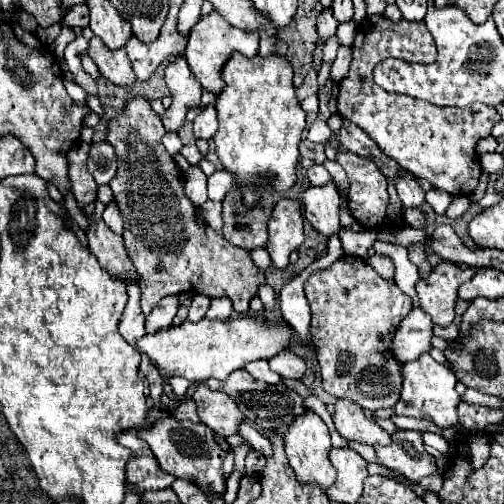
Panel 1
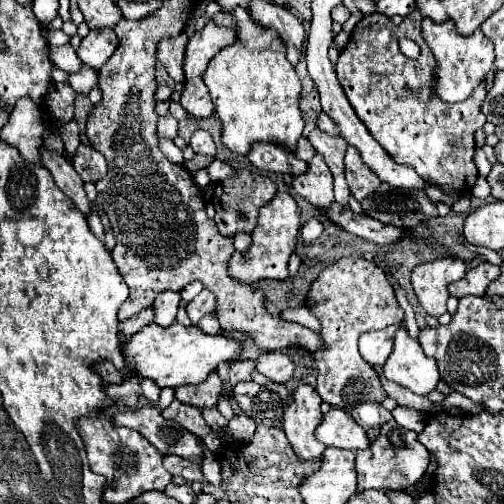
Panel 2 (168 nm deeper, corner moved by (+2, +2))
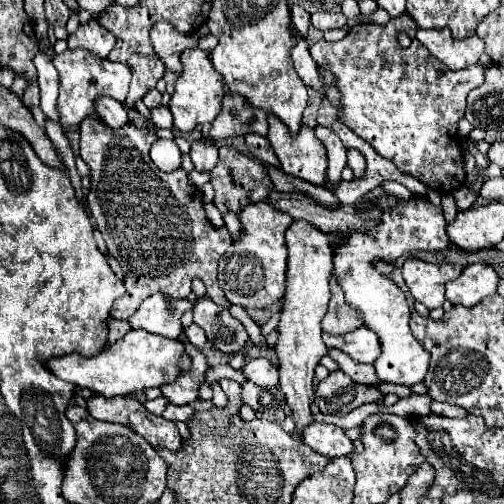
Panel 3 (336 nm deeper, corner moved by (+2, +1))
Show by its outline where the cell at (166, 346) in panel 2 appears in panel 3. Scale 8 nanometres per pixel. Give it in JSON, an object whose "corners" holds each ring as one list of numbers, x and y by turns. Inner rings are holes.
{"corners":[[130,329,120,341,108,345,102,353,94,357,84,357,80,353,70,353,64,357,54,357,48,361,50,371,60,379,74,383,78,387,88,387,90,391,114,397,114,395,132,395,146,391,150,387,162,387,170,381,176,381,182,373,192,369,192,357,184,351,180,339,166,339,144,329]]}

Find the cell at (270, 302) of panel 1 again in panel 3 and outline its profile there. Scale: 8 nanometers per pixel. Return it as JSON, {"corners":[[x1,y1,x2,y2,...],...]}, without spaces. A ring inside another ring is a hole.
{"corners":[[360,327,342,337,332,337,324,333,324,343,326,347,338,347,346,351,358,363,374,363,380,357,380,349,382,349,378,345,378,335,366,327]]}

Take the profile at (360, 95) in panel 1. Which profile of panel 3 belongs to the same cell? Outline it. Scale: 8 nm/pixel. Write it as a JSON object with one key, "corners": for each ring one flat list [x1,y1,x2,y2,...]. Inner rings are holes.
{"corners":[[406,13,396,19,390,19,388,25,376,23,358,23,350,29,350,33,338,41,318,41,310,47,310,53,318,65,328,69,336,75,340,93,342,93,342,107,338,119,348,125,356,135,368,141,382,157,390,159,402,173,408,173,422,181,426,187,436,189,440,193,454,193,456,189,466,185,466,171,464,171,464,149,462,139,458,135,458,121,464,117,466,97,472,89,482,85,484,81,484,67,470,65,462,71,450,71,442,65,436,57,432,57,422,43,416,39,416,23],[404,31,410,35,412,45,402,49,398,45,398,33]]}

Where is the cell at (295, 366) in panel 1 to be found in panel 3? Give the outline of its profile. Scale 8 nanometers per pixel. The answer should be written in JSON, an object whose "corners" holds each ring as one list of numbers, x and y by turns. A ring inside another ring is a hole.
{"corners":[[256,357,250,359,244,365,244,373,248,377,248,381,260,385,260,387,276,387,278,385,278,365,274,365,270,359,266,357]]}

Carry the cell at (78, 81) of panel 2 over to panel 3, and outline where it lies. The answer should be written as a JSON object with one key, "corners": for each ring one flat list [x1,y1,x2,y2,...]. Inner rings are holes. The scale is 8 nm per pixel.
{"corners":[[66,49,64,53,54,57,54,67,60,75,60,95,58,95,58,111,62,127,76,125,88,115,98,115,94,111,94,99,98,95,110,95,116,101,124,101,130,87,130,69,124,63,112,63,108,59,98,59,84,49]]}

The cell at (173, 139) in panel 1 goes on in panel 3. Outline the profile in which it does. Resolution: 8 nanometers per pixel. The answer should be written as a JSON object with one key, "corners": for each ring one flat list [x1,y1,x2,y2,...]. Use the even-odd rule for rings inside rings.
{"corners":[[158,107,158,109,152,109,152,121,162,127,162,129,172,129,174,123,172,123,172,113,168,107]]}

